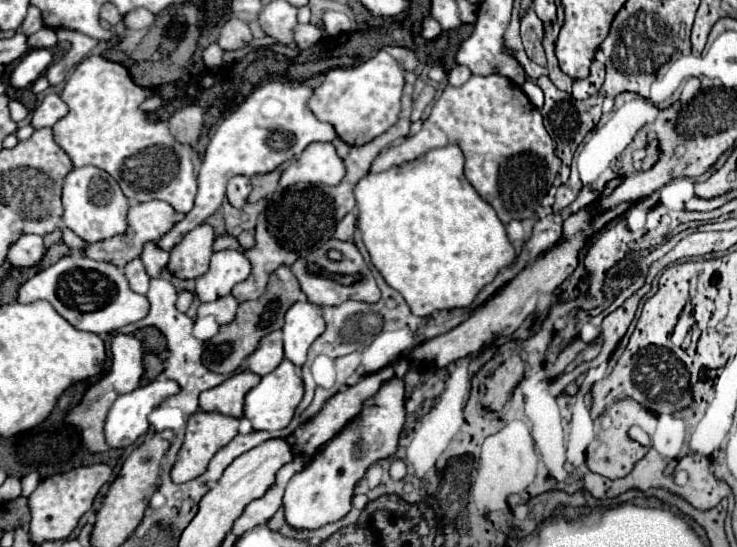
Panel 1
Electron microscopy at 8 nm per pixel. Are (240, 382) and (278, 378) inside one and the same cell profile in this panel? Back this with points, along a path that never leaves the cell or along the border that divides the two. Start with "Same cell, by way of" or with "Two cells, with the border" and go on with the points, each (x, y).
Two cells, with the border (243, 417), (245, 395), (251, 389), (253, 389), (253, 387), (256, 387), (261, 382), (261, 377)

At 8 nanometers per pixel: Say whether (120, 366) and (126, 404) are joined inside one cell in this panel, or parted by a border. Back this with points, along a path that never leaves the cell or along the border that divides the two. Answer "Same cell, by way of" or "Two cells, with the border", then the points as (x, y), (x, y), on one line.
Two cells, with the border (110, 448), (105, 443), (104, 436), (104, 424), (109, 409), (117, 400), (117, 397), (125, 393), (132, 393), (143, 383)

